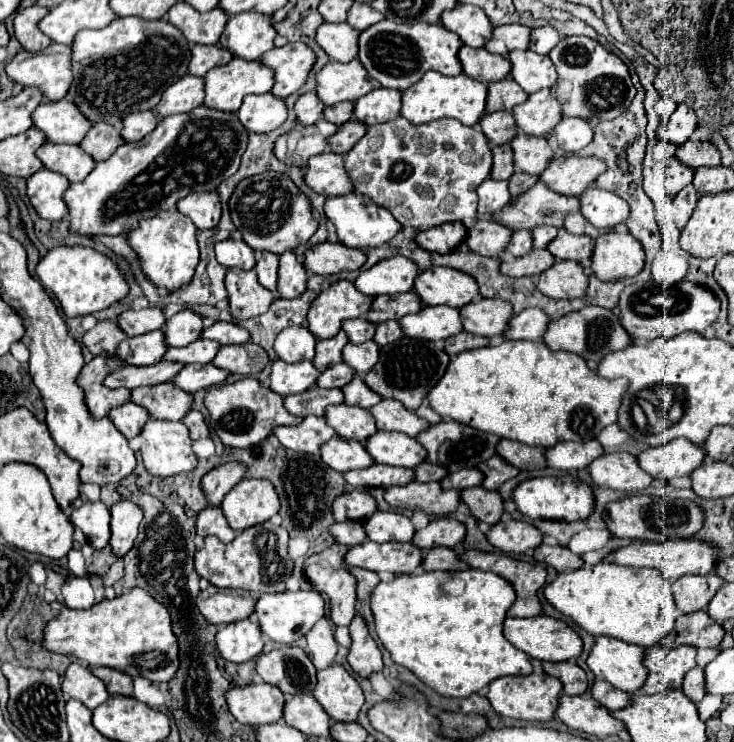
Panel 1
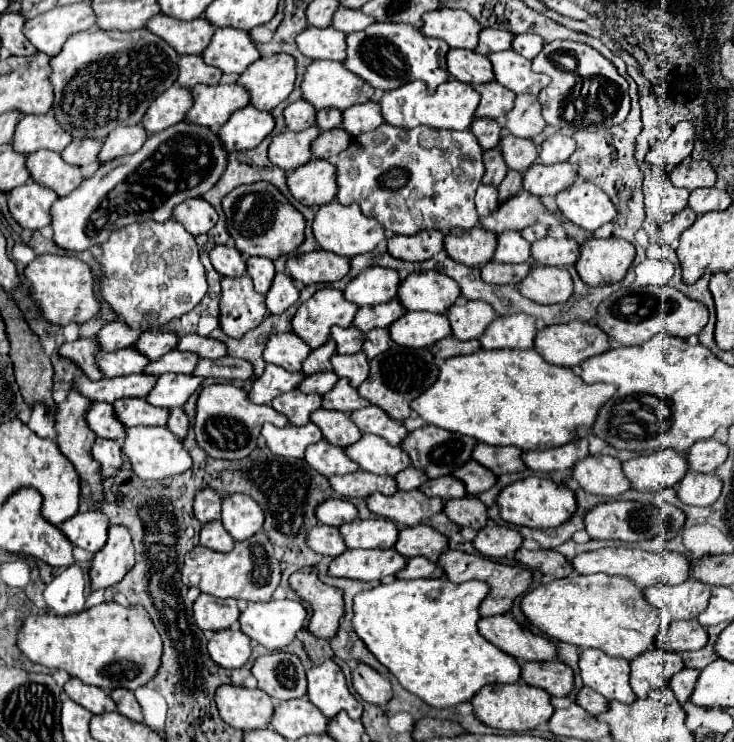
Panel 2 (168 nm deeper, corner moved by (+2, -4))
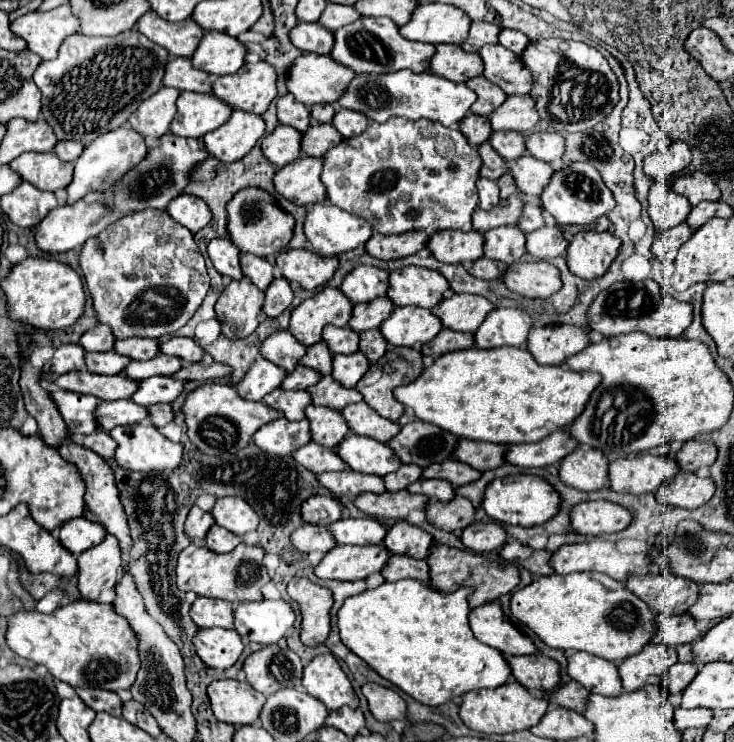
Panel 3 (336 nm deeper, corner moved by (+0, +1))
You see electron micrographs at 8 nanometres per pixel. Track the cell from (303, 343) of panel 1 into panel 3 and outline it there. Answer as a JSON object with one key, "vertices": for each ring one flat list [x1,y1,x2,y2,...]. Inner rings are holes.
{"vertices":[[278,331,266,337,266,341,262,341,260,353,268,361,290,373,298,365,300,357,306,353,306,347,298,343,290,331]]}

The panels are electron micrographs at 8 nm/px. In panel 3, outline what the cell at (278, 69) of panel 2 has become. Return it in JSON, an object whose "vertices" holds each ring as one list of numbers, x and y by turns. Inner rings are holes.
{"vertices":[[266,61,244,65,234,75,222,75,212,85,214,97,254,115,262,115,276,97,276,71]]}

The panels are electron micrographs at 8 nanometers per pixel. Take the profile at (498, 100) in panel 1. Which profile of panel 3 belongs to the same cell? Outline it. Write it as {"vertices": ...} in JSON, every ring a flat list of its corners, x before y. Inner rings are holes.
{"vertices":[[482,75,466,81,466,85,478,95,478,99,474,101,474,105,470,107,470,111,476,113,476,115,488,117,506,99,506,93,502,93,502,89,498,85,486,81,486,77,482,77]]}

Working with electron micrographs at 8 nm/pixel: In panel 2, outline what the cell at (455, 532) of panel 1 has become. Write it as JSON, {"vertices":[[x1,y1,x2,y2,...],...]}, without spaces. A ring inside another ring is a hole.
{"vertices":[[428,524,400,530,400,538,396,542,396,550,400,550,402,556,406,558,424,556,432,562,438,562,440,554,446,548,448,548,448,538]]}

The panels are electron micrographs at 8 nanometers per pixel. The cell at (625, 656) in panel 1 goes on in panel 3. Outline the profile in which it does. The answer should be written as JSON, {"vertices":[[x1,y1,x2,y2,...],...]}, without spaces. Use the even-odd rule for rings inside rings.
{"vertices":[[578,651,568,655,566,669,568,675,590,693,598,693,602,697,616,697,622,693,618,667,610,661]]}

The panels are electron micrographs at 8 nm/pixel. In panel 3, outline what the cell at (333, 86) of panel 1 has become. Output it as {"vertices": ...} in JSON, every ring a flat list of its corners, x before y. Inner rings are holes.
{"vertices":[[302,53,294,59,286,81,296,101,312,107,316,103,334,103,354,79,354,71,338,65,330,55]]}

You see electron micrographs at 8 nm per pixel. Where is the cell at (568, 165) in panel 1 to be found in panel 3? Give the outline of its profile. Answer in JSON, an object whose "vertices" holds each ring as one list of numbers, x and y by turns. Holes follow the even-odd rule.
{"vertices":[[530,155,518,157,516,163,510,167,510,171,516,181,516,187,524,195,540,195,542,189,548,185,550,175,554,173,554,169,548,163,538,161]]}

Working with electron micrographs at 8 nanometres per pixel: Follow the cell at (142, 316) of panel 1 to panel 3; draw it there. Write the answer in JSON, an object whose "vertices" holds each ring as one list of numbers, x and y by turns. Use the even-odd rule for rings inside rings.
{"vertices":[[96,325,92,329,88,329,78,345,82,345,82,349,86,353,92,353,92,351,110,351,114,347,114,335,110,331,108,325]]}

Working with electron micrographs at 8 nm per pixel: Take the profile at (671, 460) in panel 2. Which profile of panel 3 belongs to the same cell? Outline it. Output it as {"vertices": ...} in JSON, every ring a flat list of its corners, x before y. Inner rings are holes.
{"vertices":[[640,453,630,459,616,459,608,467,608,487,616,493,656,493,656,489,678,473,676,461,666,457,654,457]]}

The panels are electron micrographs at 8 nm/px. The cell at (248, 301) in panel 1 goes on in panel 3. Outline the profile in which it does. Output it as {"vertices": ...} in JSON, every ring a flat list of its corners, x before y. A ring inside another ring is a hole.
{"vertices":[[242,277,240,281,232,281,216,301,216,319,222,325,222,335,228,339,244,339,258,327,258,315,262,313,264,293,252,285,250,279]]}

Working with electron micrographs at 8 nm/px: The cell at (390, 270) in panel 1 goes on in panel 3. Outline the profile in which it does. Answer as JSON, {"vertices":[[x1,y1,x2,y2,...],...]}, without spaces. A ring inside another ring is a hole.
{"vertices":[[360,265,354,271,350,271,342,285,340,291,356,305,356,303,366,303,376,297,384,297,388,289,388,273,370,267,370,265]]}

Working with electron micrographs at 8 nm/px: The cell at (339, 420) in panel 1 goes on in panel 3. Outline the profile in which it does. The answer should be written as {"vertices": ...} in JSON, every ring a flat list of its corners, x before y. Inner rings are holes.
{"vertices":[[308,405,306,419,310,421,312,439,330,449,334,449,334,445,338,445,350,431,342,413,336,409,330,409,330,407]]}

